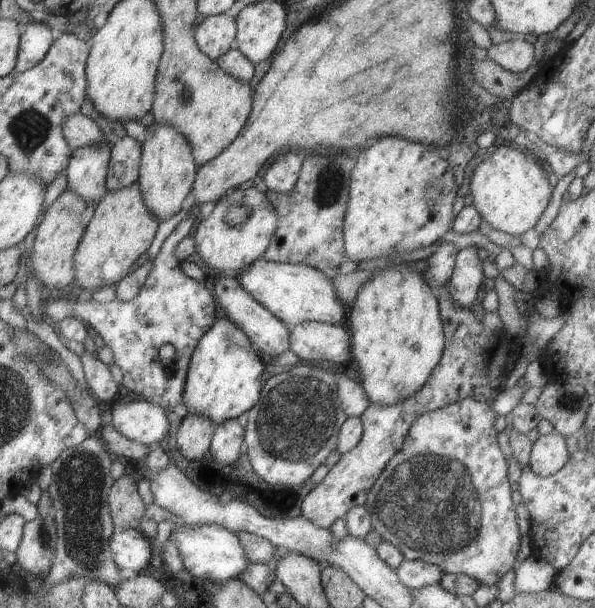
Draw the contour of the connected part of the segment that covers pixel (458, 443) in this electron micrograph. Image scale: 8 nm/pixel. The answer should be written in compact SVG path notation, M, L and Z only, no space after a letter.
M465 398L458 402L446 405L435 411L421 414L408 431L403 445L399 451L386 463L384 470L375 480L368 493L364 506L371 516L372 528L382 537L383 541L394 545L406 560L419 560L436 565L443 574L465 574L476 579L481 586L498 584L504 575L513 569L513 562L521 536L518 532L515 517L516 496L510 491L510 482L507 479L507 461L500 451L497 441L497 431L494 428L496 416L490 408L490 404L476 402Z

